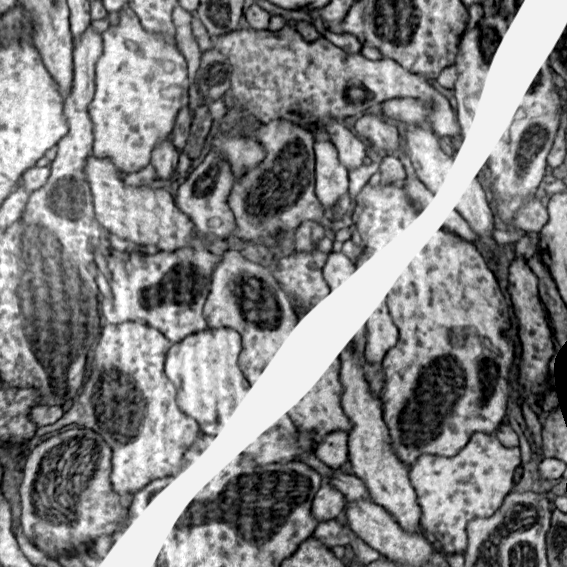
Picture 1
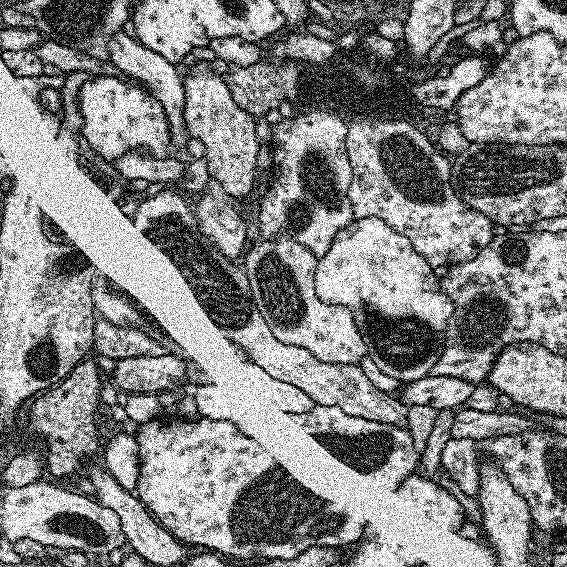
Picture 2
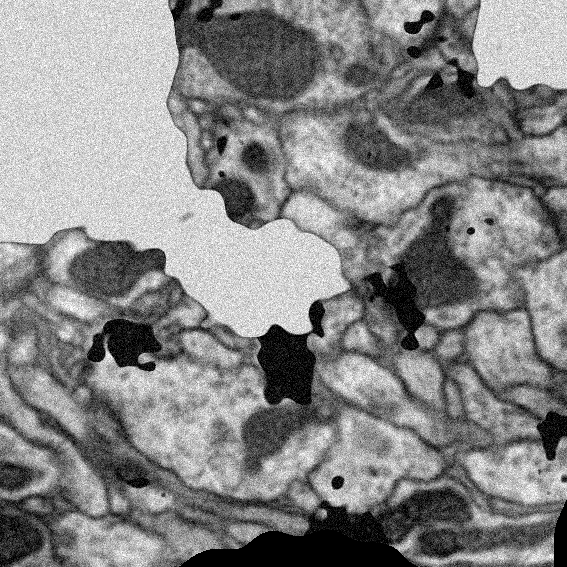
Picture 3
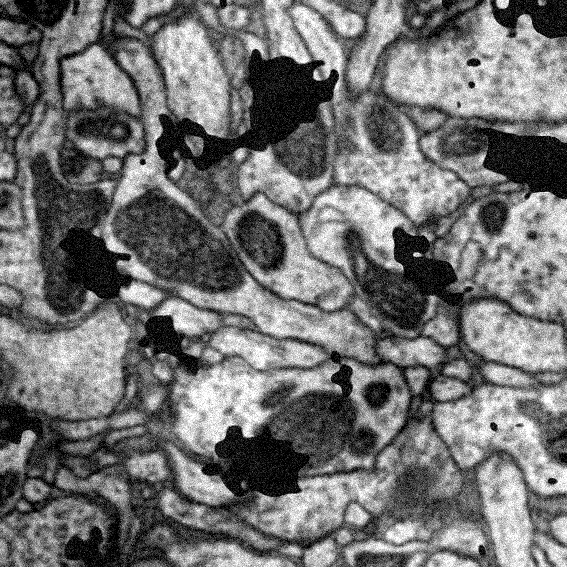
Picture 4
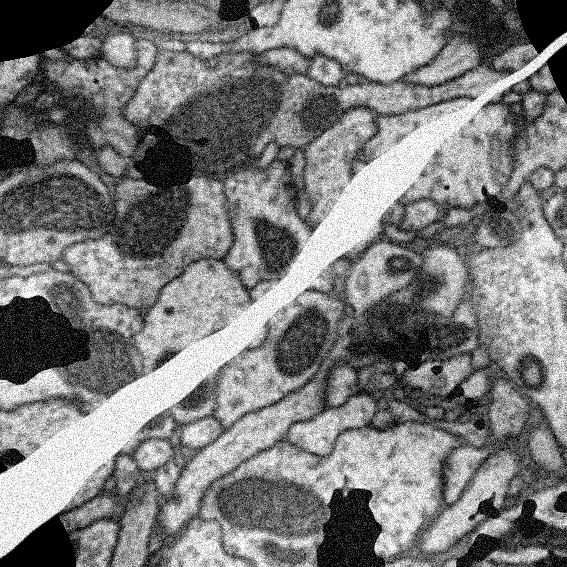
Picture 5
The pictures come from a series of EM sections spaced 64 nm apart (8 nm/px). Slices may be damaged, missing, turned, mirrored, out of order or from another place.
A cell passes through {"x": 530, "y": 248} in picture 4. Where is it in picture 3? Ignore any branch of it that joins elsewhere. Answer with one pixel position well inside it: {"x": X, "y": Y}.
{"x": 452, "y": 256}

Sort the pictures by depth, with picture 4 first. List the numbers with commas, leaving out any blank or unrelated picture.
4, 2, 5, 1, 3

